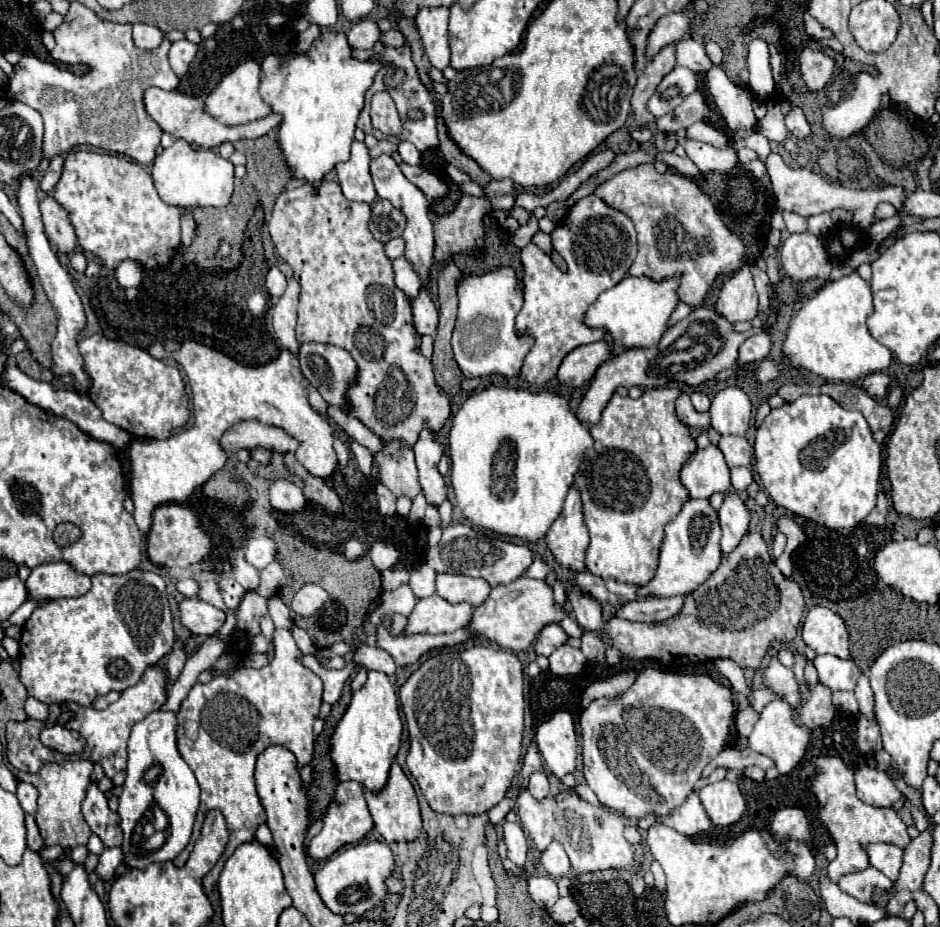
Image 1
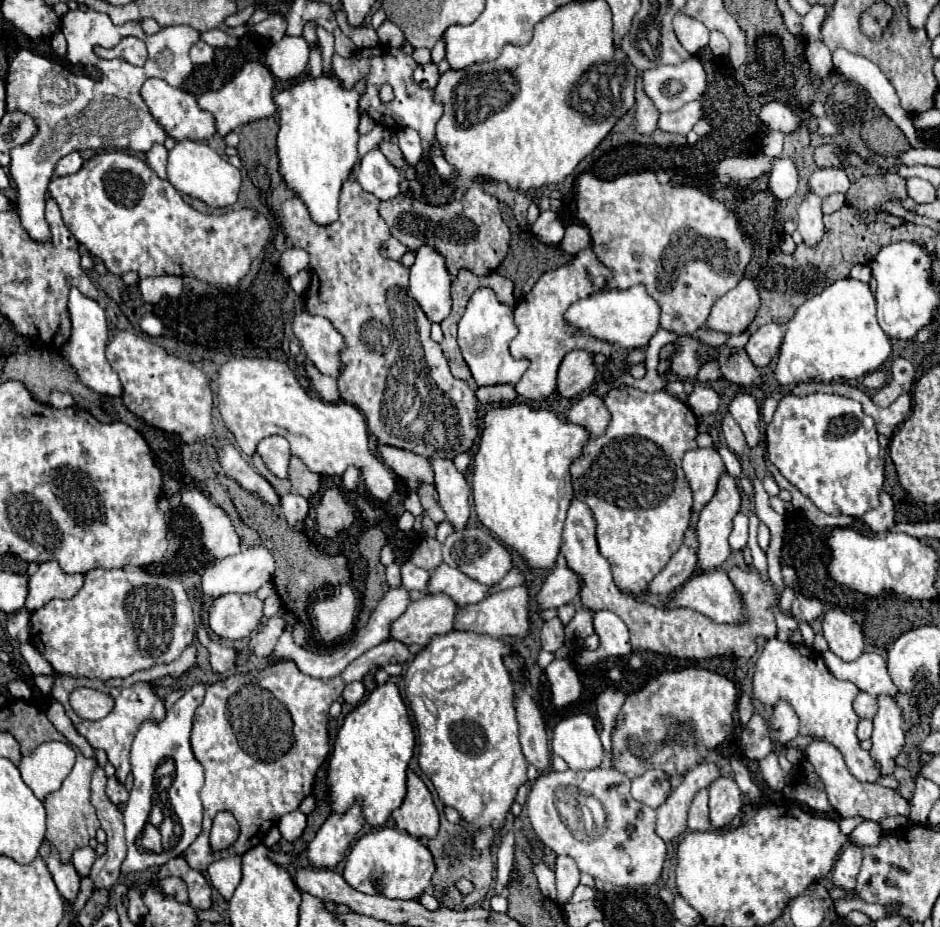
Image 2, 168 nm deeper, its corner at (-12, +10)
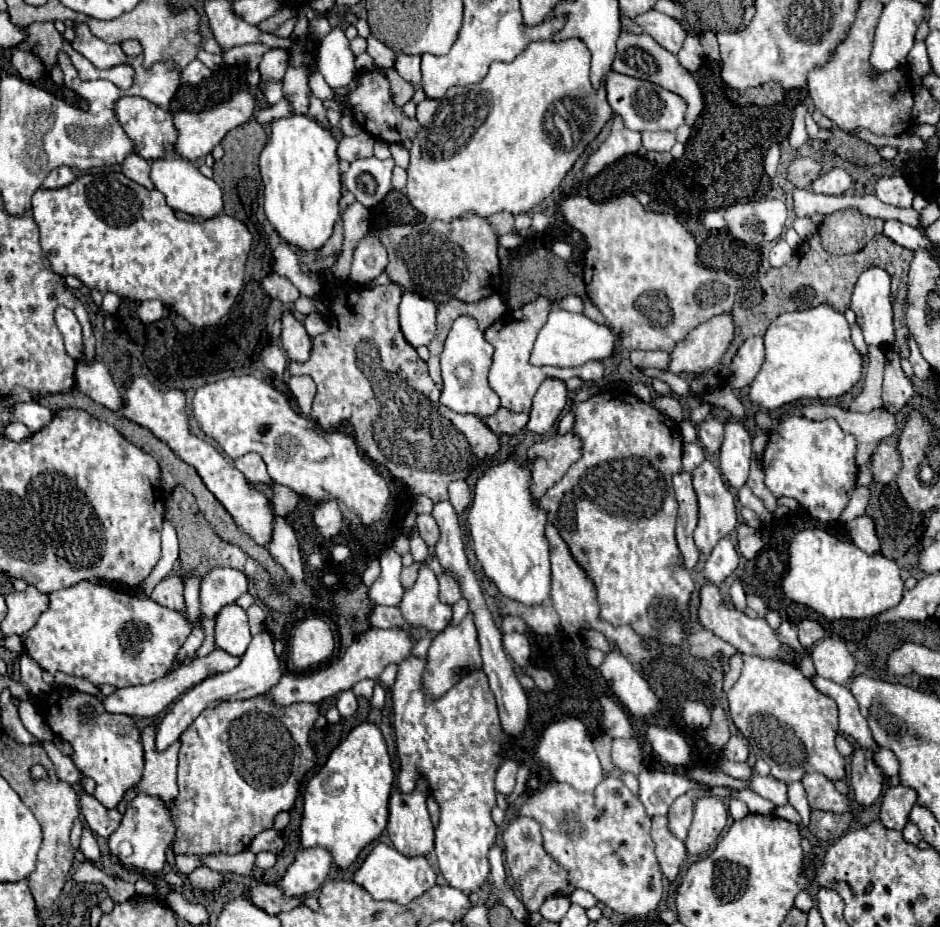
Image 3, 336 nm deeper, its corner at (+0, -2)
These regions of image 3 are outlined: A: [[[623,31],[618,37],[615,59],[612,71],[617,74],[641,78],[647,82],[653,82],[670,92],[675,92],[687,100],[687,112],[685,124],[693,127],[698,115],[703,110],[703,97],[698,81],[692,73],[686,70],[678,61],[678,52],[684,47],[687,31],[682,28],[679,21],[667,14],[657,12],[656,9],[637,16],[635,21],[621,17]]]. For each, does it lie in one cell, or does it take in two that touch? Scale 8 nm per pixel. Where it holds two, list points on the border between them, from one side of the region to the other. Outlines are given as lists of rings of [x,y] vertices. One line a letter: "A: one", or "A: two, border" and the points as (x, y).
A: two, border (623, 29), (646, 32), (665, 49), (676, 55)

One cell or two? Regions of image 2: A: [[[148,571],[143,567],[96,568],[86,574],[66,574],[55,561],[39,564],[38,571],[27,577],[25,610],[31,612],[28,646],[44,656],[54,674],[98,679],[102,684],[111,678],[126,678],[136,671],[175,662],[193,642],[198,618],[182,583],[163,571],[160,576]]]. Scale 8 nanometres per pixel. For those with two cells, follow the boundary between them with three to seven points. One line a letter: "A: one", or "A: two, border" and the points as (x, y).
A: two, border (84, 574), (83, 583), (74, 595), (69, 598), (50, 599), (42, 607), (31, 613)

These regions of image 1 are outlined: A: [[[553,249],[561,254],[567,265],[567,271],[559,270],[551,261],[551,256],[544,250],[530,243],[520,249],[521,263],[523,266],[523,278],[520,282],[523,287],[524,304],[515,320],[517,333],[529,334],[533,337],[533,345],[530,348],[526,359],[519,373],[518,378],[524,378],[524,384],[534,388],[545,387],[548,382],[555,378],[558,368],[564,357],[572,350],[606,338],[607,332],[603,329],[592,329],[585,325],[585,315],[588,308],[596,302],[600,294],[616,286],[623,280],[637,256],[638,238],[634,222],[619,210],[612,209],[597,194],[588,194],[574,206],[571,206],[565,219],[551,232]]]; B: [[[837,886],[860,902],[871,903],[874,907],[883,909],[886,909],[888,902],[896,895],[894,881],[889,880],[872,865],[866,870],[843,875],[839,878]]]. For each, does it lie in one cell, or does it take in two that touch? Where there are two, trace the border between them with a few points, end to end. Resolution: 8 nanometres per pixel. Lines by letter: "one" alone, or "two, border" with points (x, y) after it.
A: one
B: two, border (893, 886), (885, 891), (876, 888), (870, 898), (871, 902)

